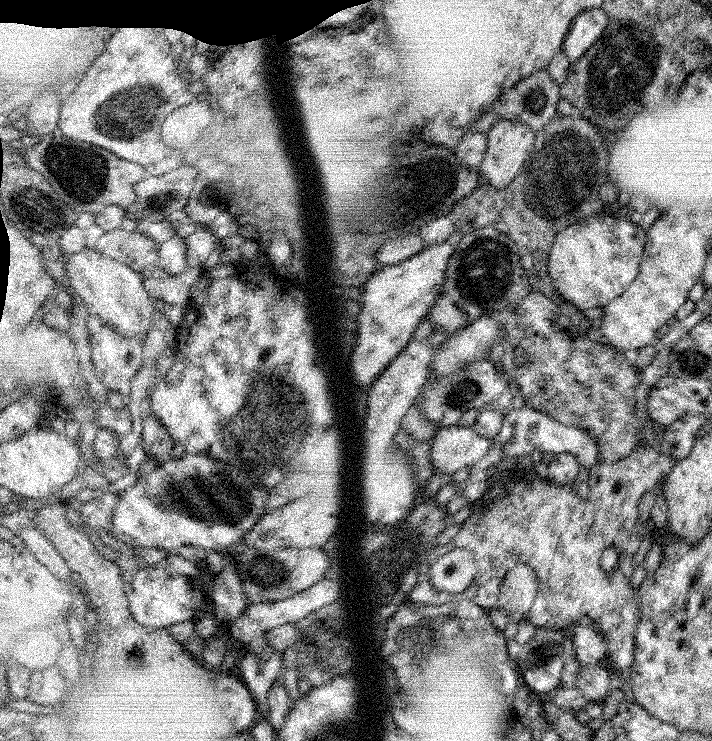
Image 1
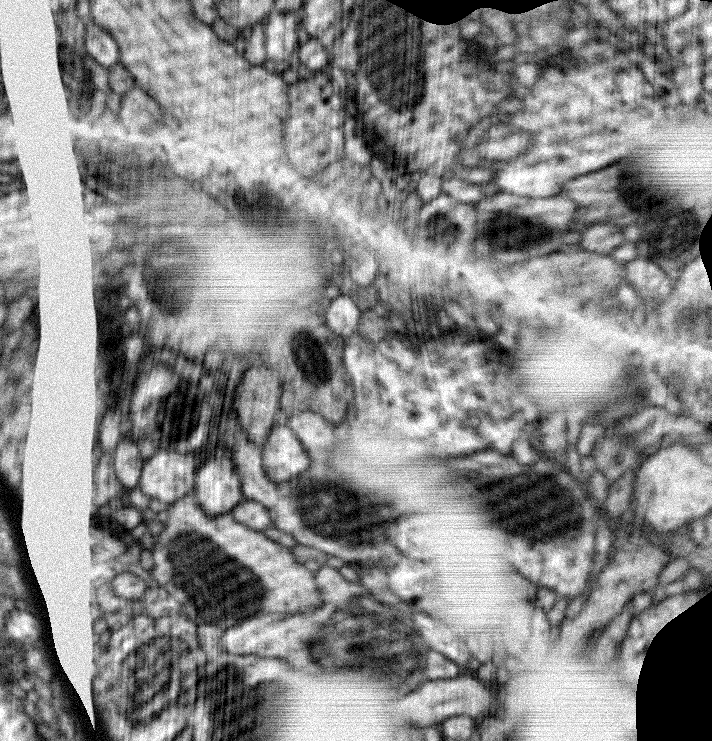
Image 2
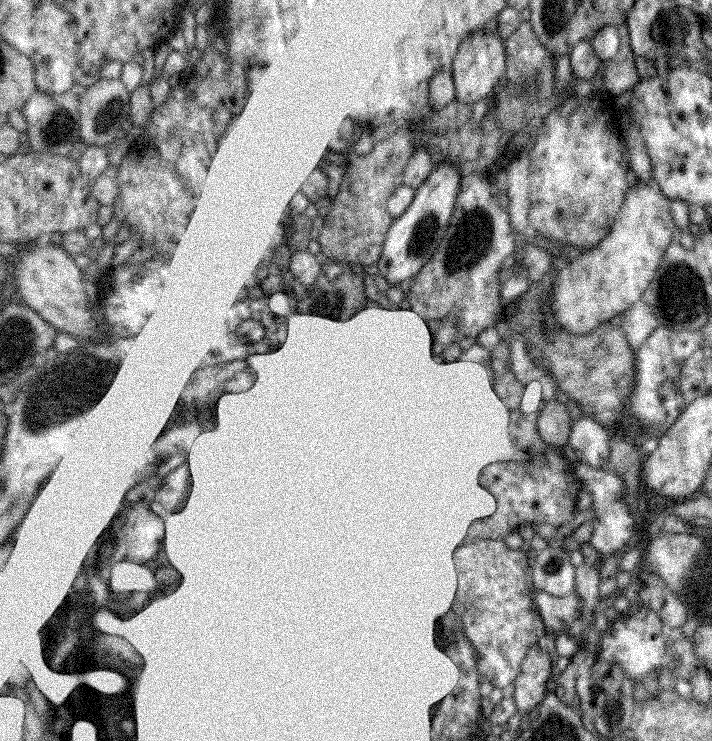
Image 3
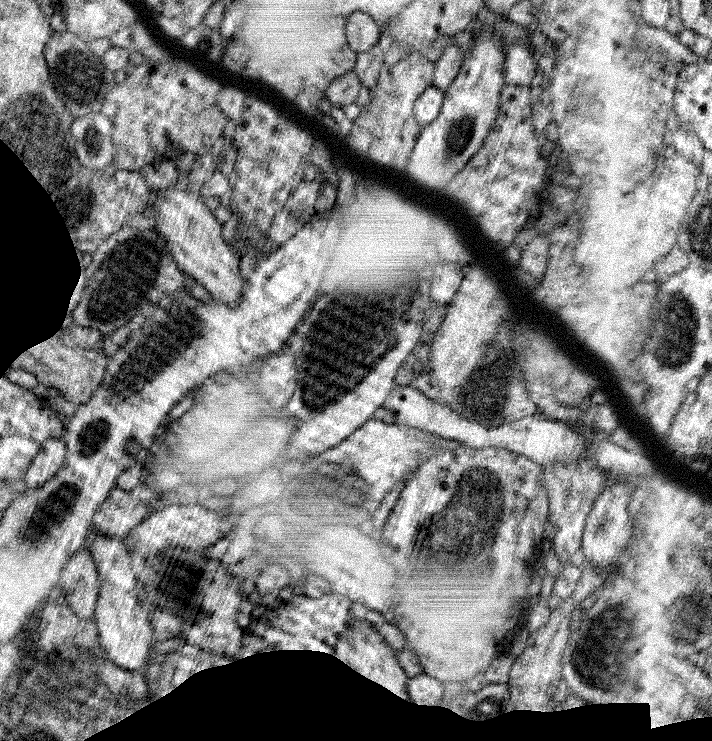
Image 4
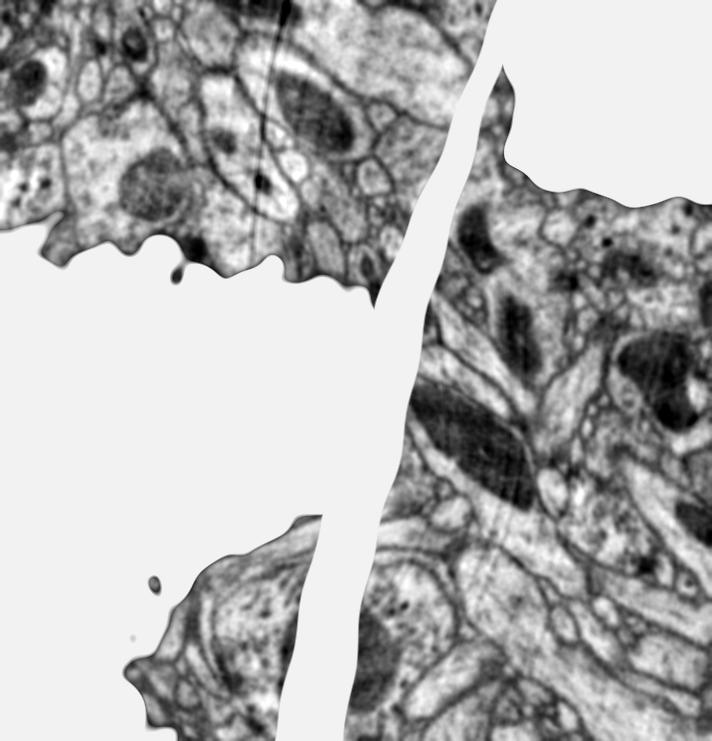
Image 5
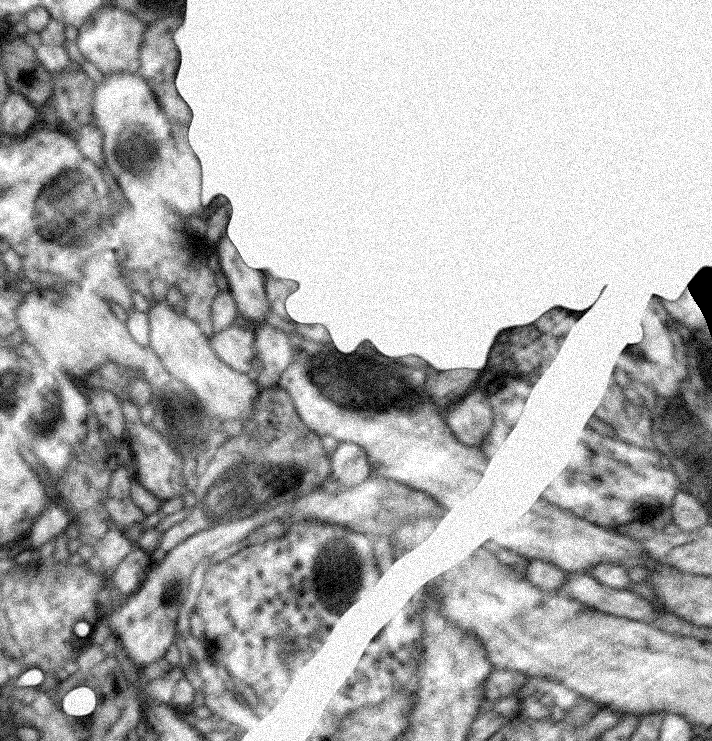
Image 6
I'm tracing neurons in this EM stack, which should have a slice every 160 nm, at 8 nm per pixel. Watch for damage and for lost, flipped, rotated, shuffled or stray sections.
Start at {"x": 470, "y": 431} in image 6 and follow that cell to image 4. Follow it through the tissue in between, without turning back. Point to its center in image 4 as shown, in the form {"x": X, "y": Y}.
{"x": 277, "y": 377}

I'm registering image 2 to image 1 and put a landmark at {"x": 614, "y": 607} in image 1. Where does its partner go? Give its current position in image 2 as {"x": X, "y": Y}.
{"x": 7, "y": 604}

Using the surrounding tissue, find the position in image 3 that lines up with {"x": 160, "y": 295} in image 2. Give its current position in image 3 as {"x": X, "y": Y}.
{"x": 479, "y": 260}

